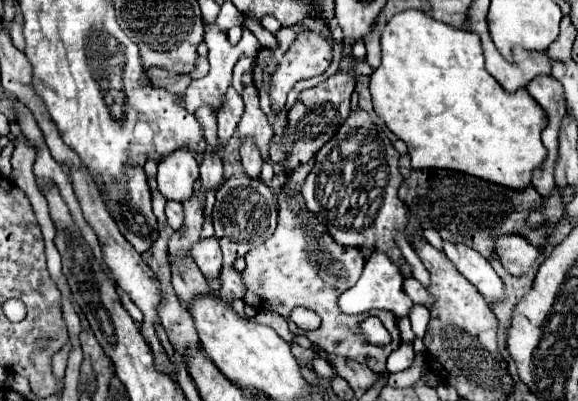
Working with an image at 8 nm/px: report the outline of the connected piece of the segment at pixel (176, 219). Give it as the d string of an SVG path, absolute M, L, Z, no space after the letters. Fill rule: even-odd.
M166 201L166 221L168 221L168 225L174 231L178 231L182 227L182 221L184 221L182 203L178 203L178 201Z

